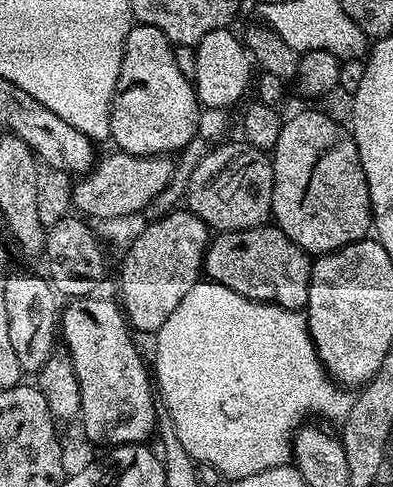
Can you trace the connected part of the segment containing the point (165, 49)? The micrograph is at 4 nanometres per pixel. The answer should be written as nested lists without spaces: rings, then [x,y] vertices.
[[[134,23],[129,29],[109,119],[109,135],[120,151],[132,156],[169,156],[181,152],[198,135],[197,90],[175,66],[173,50],[163,30],[155,26]]]

